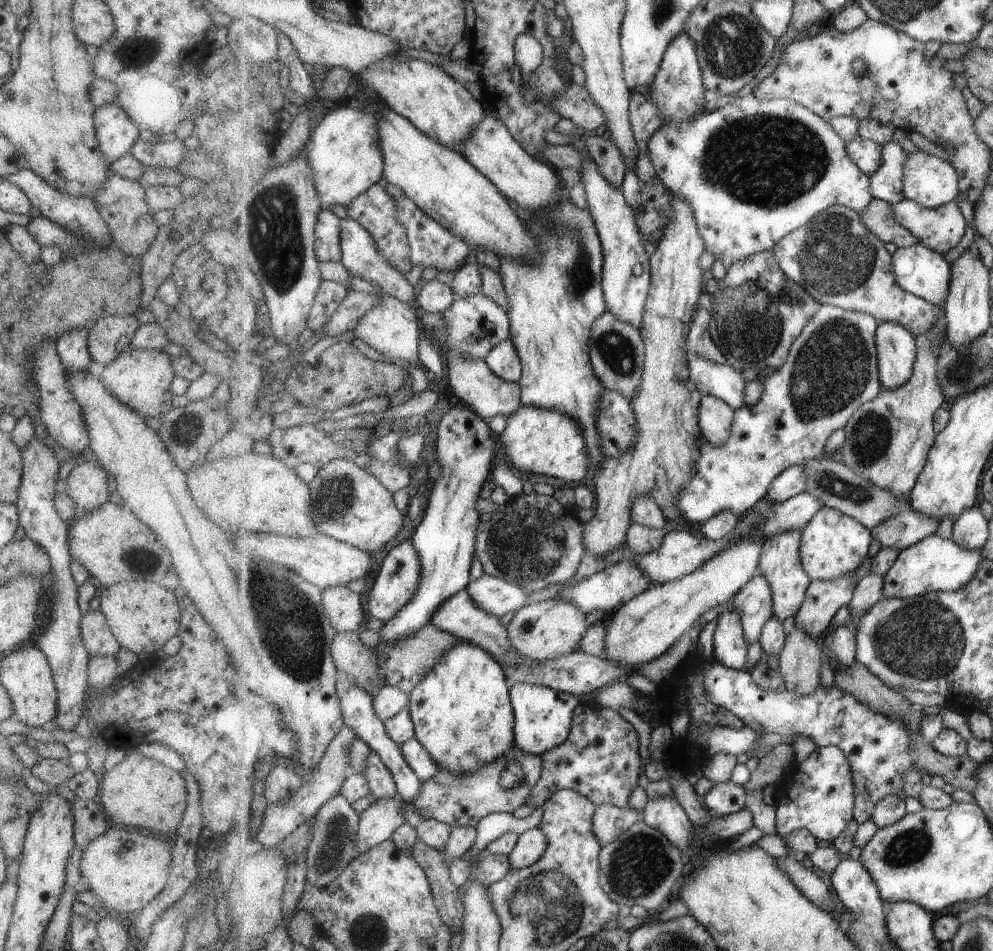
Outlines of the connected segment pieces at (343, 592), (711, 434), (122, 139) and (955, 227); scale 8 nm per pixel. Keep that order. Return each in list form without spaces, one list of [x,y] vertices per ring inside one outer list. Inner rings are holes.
[[[333,587],[323,590],[322,601],[326,615],[334,624],[337,633],[357,633],[364,629],[367,616],[363,595],[348,587]]]
[[[705,395],[700,406],[700,427],[704,438],[713,446],[722,447],[732,435],[736,410],[715,395]]]
[[[116,102],[97,107],[94,110],[93,122],[98,147],[106,158],[107,166],[127,154],[140,133]]]
[[[903,199],[894,205],[894,215],[921,243],[942,255],[953,250],[967,230],[967,220],[956,200],[928,209],[911,199]]]

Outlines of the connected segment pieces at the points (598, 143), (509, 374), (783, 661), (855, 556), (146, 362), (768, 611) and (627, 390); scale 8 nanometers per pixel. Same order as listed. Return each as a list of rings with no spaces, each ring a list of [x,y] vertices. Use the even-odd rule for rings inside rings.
[[[598,132],[593,138],[587,140],[587,148],[589,148],[590,155],[599,165],[603,176],[606,176],[611,184],[621,187],[628,166],[621,149],[615,144],[615,141],[606,133]]]
[[[511,338],[495,346],[494,350],[486,356],[485,361],[502,379],[512,383],[518,383],[521,380],[522,360]]]
[[[796,624],[786,641],[779,658],[786,689],[803,696],[812,695],[821,687],[822,643]]]
[[[823,506],[802,530],[800,551],[805,572],[813,581],[832,581],[857,570],[873,544],[872,529],[864,527],[856,518]]]
[[[128,347],[121,351],[115,360],[106,364],[99,374],[103,384],[115,395],[117,400],[126,404],[143,418],[160,416],[169,412],[171,406],[170,384],[175,377],[172,358],[161,349],[138,349]]]
[[[762,574],[755,576],[735,595],[732,609],[742,616],[749,644],[760,642],[763,627],[774,614],[773,589],[769,581]]]
[[[609,310],[605,311],[592,329],[590,357],[605,389],[615,389],[630,401],[642,390],[642,378],[646,369],[646,342],[635,325],[621,320]]]

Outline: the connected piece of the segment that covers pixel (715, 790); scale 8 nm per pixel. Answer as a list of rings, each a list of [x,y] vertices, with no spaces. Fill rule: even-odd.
[[[727,781],[716,783],[703,797],[705,807],[714,817],[724,817],[739,812],[746,807],[747,790],[745,785]]]

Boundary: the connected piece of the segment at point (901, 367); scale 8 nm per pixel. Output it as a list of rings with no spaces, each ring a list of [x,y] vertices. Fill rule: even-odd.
[[[885,321],[876,332],[882,388],[897,391],[914,375],[918,359],[916,336],[901,323]]]

